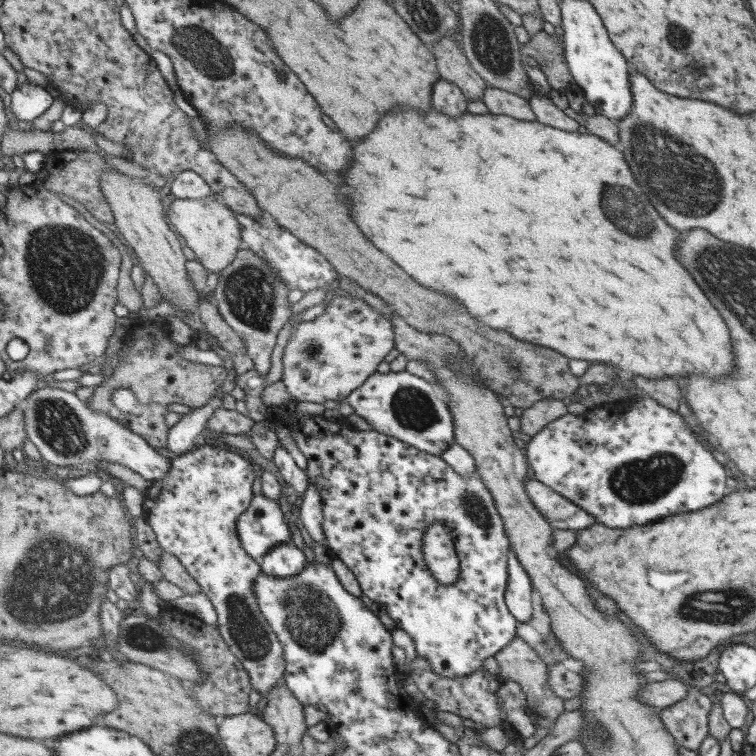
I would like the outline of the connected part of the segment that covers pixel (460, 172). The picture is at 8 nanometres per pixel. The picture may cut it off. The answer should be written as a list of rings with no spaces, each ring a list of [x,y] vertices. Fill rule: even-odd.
[[[393,112],[389,120],[381,120],[377,132],[373,132],[369,140],[357,144],[357,164],[353,164],[353,172],[349,172],[347,186],[353,200],[353,216],[357,216],[361,228],[369,232],[369,240],[373,240],[373,244],[393,256],[393,260],[397,260],[397,264],[401,264],[413,278],[421,280],[421,284],[459,298],[473,316],[485,320],[493,328],[507,330],[519,340],[549,346],[571,360],[603,362],[646,380],[665,376],[685,378],[687,374],[719,380],[735,372],[733,346],[723,318],[673,256],[675,244],[679,244],[679,232],[665,223],[653,206],[649,206],[645,192],[635,183],[619,148],[598,136],[587,132],[565,132],[538,120],[517,120],[491,112],[461,118],[441,116],[441,112],[429,112],[427,116],[419,112]]]

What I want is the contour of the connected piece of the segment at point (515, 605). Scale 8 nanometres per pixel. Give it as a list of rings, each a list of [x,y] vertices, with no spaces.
[[[515,550],[509,552],[509,580],[506,602],[518,623],[530,623],[533,618],[533,580],[521,565]]]

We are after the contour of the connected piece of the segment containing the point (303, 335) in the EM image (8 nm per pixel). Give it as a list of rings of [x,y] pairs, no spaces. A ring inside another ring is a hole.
[[[357,292],[332,296],[325,305],[325,313],[292,330],[284,348],[281,380],[295,400],[321,404],[327,400],[347,400],[396,349],[392,321],[369,306]]]

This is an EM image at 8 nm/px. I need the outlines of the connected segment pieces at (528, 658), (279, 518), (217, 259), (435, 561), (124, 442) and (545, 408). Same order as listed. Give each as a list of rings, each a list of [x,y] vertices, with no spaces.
[[[517,636],[509,646],[503,648],[499,654],[495,654],[494,658],[497,660],[500,677],[503,680],[518,682],[522,686],[527,694],[530,710],[537,717],[539,725],[543,728],[551,728],[554,720],[563,712],[563,700],[549,690],[548,666],[539,658],[539,654],[526,640]]]
[[[259,494],[253,498],[237,524],[241,545],[254,559],[260,560],[279,544],[290,544],[289,522],[277,500]]]
[[[213,193],[205,198],[176,199],[169,206],[168,216],[173,226],[185,238],[187,250],[211,272],[221,273],[237,258],[244,246],[241,223],[237,213]]]
[[[437,520],[425,529],[423,542],[425,562],[433,578],[445,586],[455,584],[461,574],[461,559],[453,541],[453,529],[445,521]]]
[[[41,387],[25,399],[27,436],[40,451],[43,462],[57,466],[75,466],[85,462],[107,460],[125,465],[147,480],[163,480],[171,472],[172,461],[165,458],[149,441],[131,429],[122,426],[106,413],[93,411],[88,402],[82,402],[67,390]]]
[[[546,398],[535,403],[532,408],[525,409],[520,417],[521,431],[531,437],[541,432],[549,422],[566,414],[566,406],[561,399]]]

